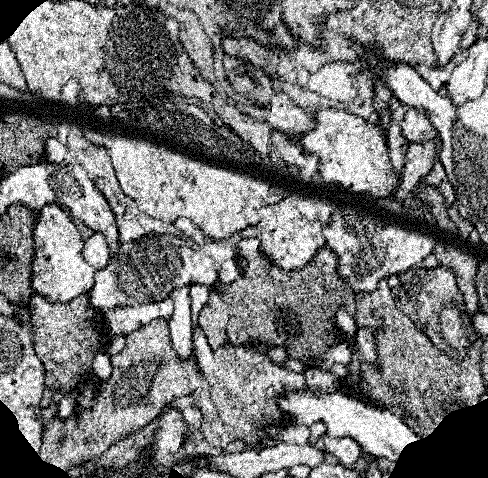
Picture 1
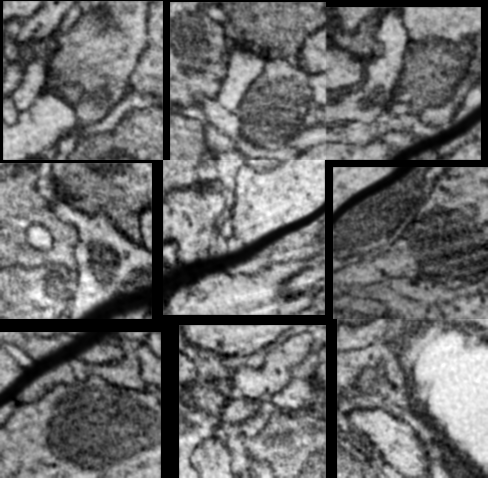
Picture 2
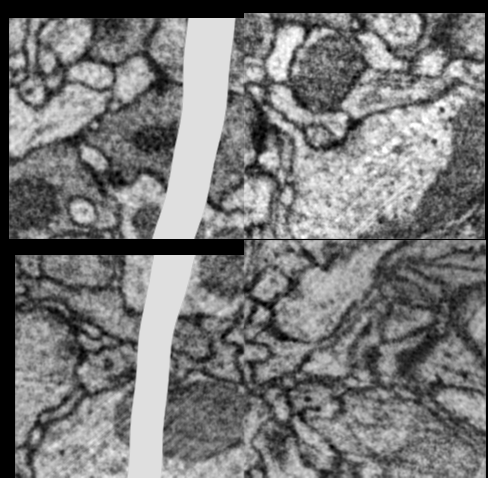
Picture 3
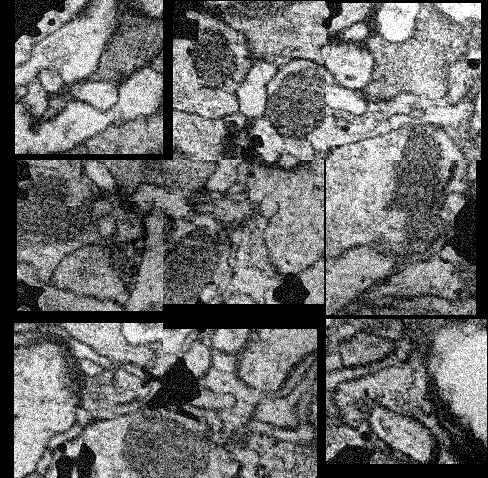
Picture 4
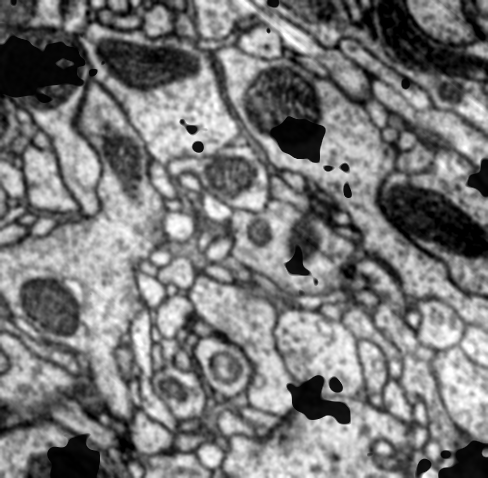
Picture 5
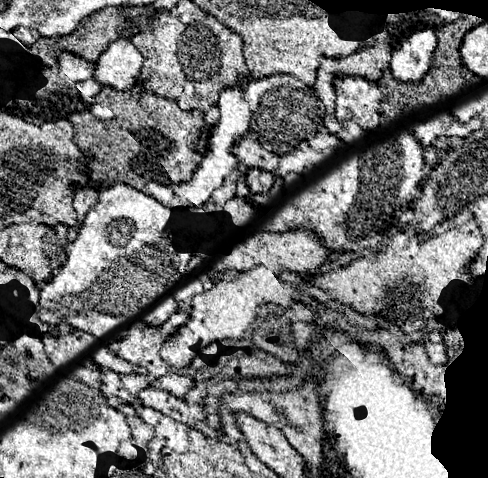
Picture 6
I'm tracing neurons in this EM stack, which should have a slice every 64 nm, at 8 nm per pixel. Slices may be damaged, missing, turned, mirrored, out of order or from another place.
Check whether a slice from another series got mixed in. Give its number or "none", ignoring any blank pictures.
5

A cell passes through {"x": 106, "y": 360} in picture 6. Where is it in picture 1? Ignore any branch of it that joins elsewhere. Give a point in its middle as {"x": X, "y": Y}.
{"x": 418, "y": 161}

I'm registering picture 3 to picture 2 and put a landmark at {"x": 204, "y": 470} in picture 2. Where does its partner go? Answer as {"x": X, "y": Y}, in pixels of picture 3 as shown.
{"x": 266, "y": 450}

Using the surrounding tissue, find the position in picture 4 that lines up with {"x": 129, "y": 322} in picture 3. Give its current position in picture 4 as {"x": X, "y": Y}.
{"x": 134, "y": 352}

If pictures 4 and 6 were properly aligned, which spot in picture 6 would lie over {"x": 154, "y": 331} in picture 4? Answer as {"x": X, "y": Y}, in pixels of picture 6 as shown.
{"x": 76, "y": 316}

